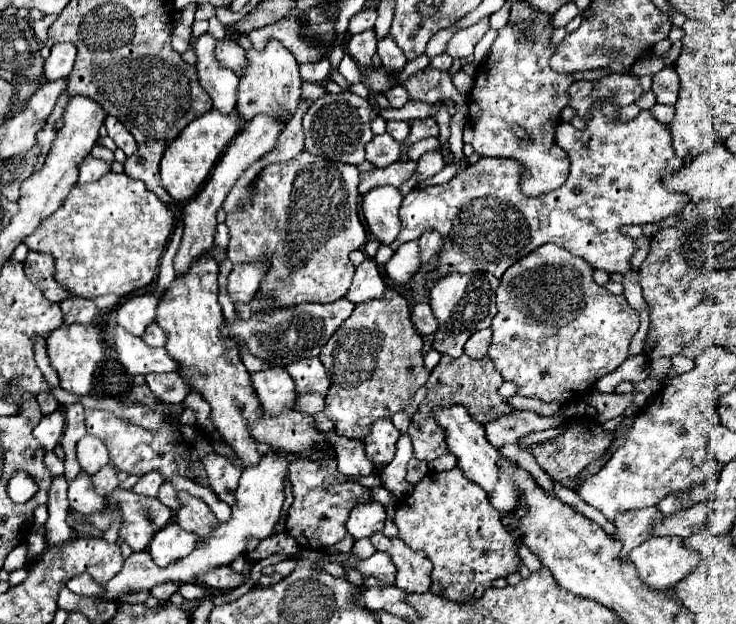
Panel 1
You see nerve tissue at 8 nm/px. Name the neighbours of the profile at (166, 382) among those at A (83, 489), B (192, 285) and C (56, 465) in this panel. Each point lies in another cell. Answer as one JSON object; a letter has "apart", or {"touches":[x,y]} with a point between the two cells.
{"A":"apart","B":{"touches":[185,381]},"C":"apart"}

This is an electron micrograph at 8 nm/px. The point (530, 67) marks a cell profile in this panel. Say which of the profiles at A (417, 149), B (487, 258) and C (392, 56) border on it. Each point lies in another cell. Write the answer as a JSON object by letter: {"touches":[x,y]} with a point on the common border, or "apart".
{"A":"apart","B":{"touches":[522,167]},"C":"apart"}

